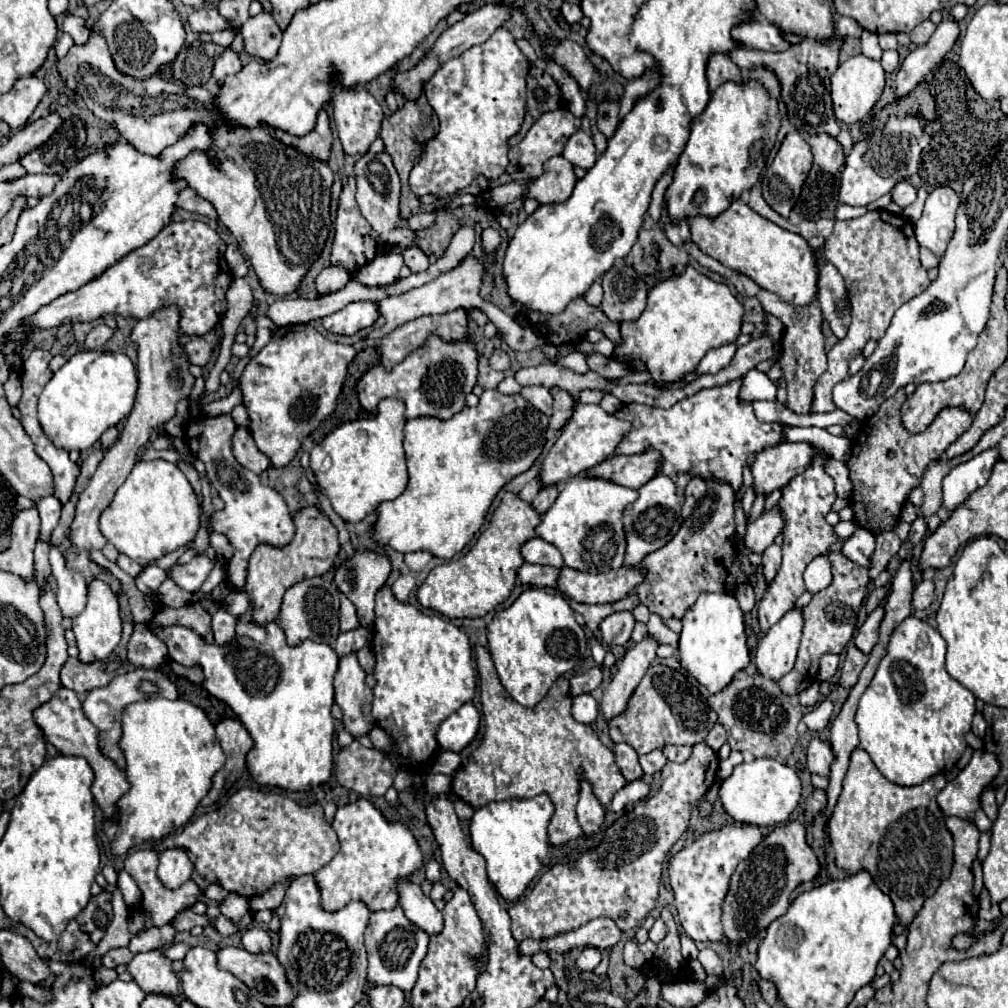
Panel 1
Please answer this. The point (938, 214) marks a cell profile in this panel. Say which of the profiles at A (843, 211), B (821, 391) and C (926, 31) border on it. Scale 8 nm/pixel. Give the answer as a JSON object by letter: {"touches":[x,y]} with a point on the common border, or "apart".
{"A":"apart","B":{"touches":[915,235]},"C":"apart"}

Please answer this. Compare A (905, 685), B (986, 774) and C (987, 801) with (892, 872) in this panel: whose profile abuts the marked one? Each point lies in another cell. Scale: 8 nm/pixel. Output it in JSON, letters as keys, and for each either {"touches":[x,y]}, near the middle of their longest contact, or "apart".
{"A":{"touches":[890,780]},"B":{"touches":[937,801]},"C":"apart"}

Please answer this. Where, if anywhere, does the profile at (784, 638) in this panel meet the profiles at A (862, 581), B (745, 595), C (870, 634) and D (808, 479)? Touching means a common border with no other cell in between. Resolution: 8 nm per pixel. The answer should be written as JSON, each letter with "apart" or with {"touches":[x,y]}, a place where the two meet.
{"A":{"touches":[798,647]},"B":"apart","C":"apart","D":{"touches":[774,624]}}

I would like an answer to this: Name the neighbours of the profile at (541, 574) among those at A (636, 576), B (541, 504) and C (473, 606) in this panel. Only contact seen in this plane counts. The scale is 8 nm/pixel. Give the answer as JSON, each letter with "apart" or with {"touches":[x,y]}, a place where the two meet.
{"A":{"touches":[557,578]},"B":"apart","C":{"touches":[517,571]}}

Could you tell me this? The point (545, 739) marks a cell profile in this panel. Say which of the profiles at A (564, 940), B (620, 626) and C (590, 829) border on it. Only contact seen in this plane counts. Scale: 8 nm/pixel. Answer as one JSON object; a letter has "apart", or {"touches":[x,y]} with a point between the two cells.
{"A":"apart","B":"apart","C":{"touches":[578,800]}}

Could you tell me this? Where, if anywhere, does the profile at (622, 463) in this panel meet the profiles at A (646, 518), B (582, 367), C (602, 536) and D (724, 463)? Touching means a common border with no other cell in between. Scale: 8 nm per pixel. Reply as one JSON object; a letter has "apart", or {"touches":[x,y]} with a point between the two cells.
{"A":{"touches":[646,482]},"B":"apart","C":{"touches":[610,481]},"D":{"touches":[644,452]}}

